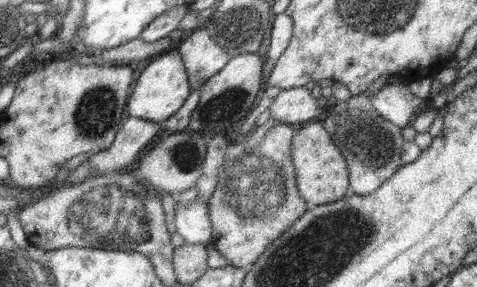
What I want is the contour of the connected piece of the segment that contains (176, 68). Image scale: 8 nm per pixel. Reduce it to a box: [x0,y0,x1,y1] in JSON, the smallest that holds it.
[127,48,190,124]

